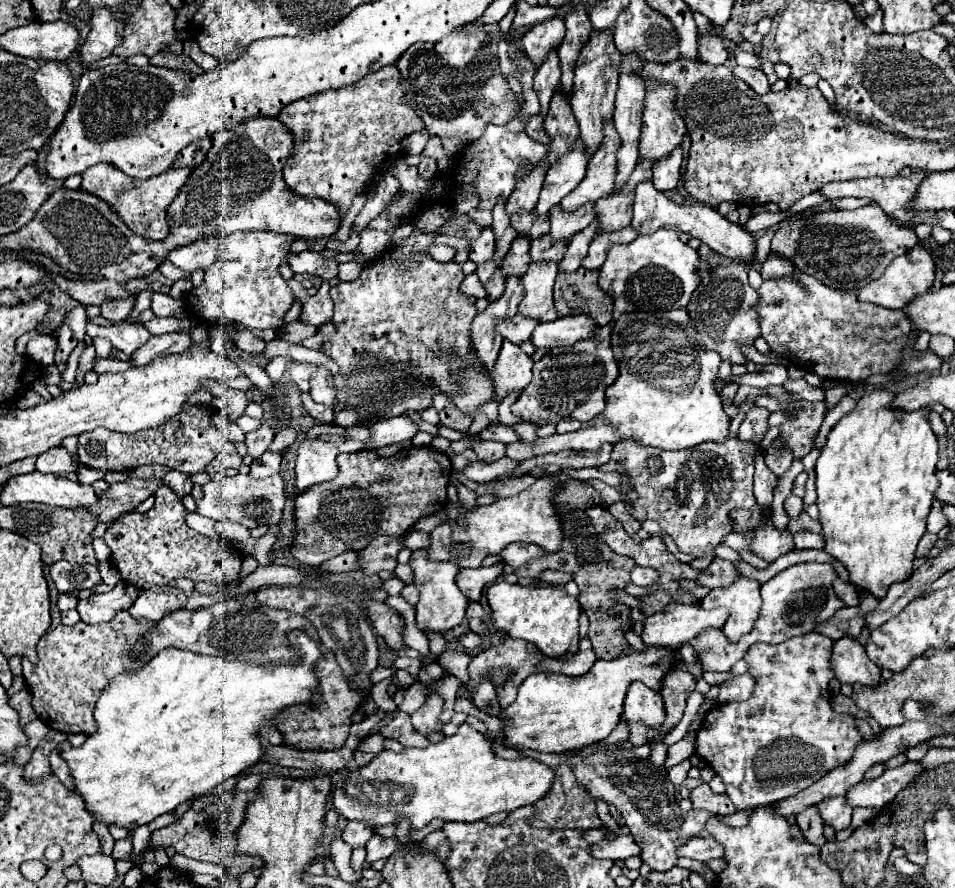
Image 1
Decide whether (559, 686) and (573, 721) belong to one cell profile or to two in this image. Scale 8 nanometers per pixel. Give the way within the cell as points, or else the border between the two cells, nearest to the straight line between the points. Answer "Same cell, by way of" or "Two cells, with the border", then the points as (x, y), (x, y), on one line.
Same cell, by way of (569, 704)

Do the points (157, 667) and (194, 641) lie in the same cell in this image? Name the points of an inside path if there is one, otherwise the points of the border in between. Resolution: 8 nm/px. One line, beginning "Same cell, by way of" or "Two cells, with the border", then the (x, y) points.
Two cells, with the border (119, 676), (120, 674), (130, 673), (144, 667), (144, 664), (152, 660), (158, 652), (169, 647), (229, 660)

